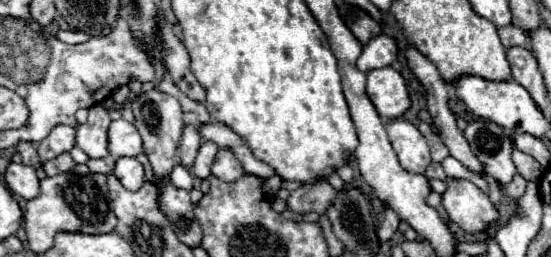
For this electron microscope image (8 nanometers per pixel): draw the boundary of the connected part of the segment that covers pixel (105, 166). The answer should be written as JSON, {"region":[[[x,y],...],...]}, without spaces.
{"region":[[[100,158],[100,160],[88,160],[86,164],[92,172],[100,172],[100,174],[112,174],[114,172],[114,158]]]}

